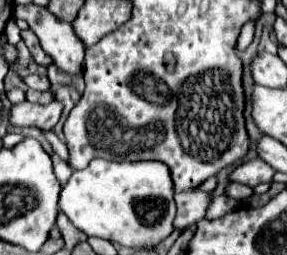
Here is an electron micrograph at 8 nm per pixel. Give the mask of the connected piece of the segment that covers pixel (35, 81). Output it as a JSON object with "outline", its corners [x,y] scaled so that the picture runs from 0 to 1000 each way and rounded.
{"outline":[[[94,294],[87,302],[87,333],[101,341],[101,349],[129,349],[129,357],[171,357],[171,341],[178,341],[178,325],[171,325],[171,310],[164,302],[143,302],[143,294]]]}

